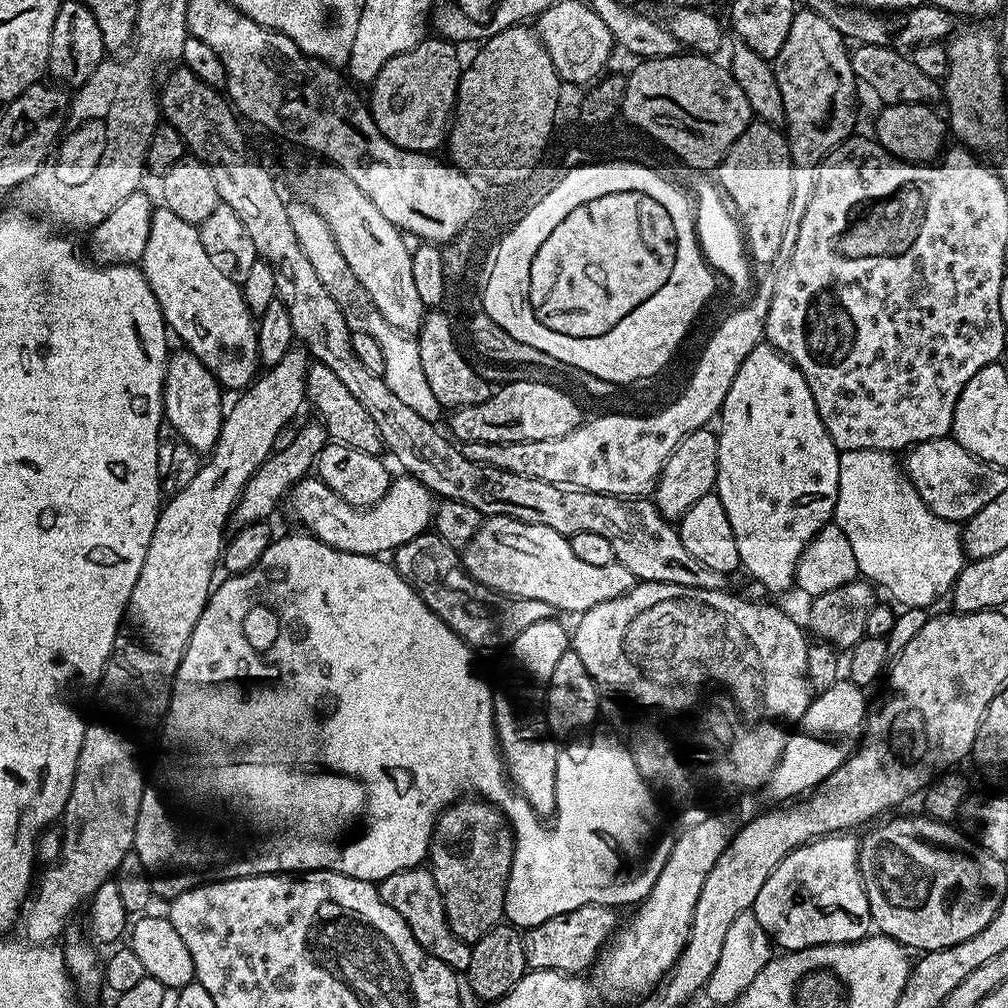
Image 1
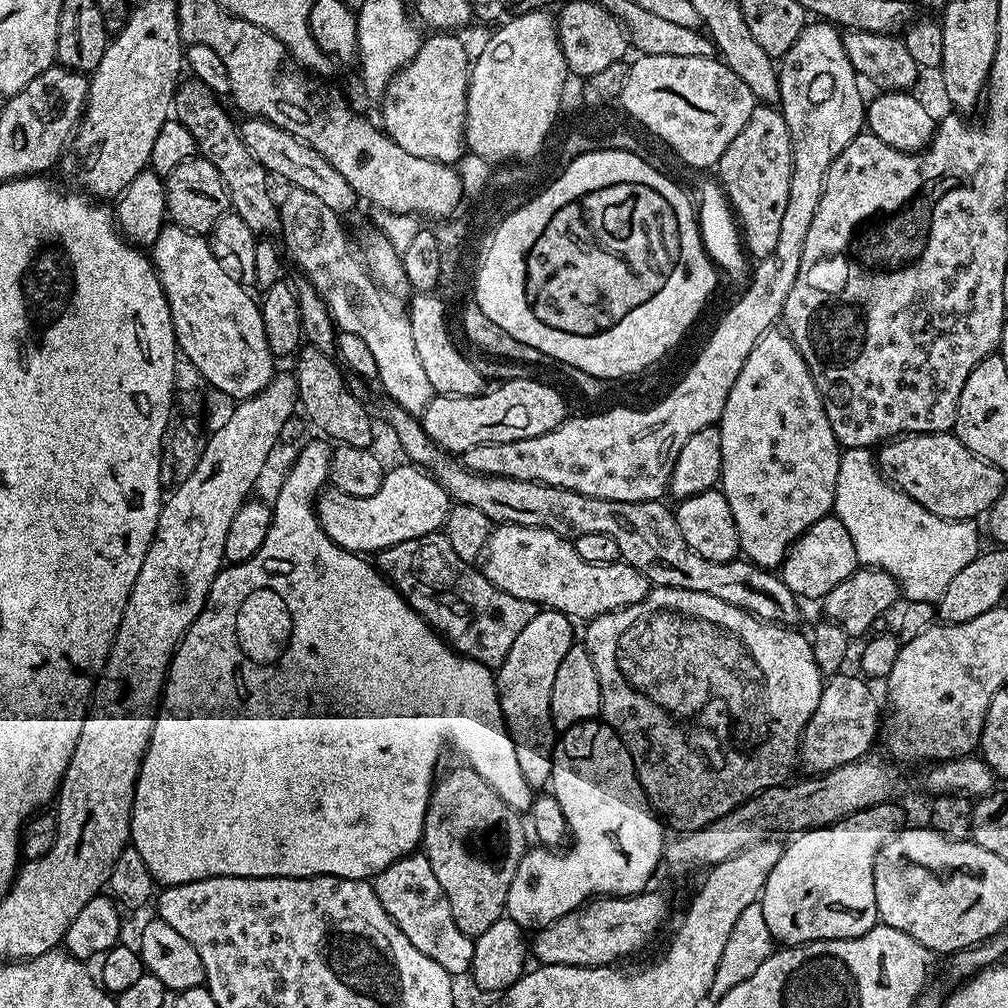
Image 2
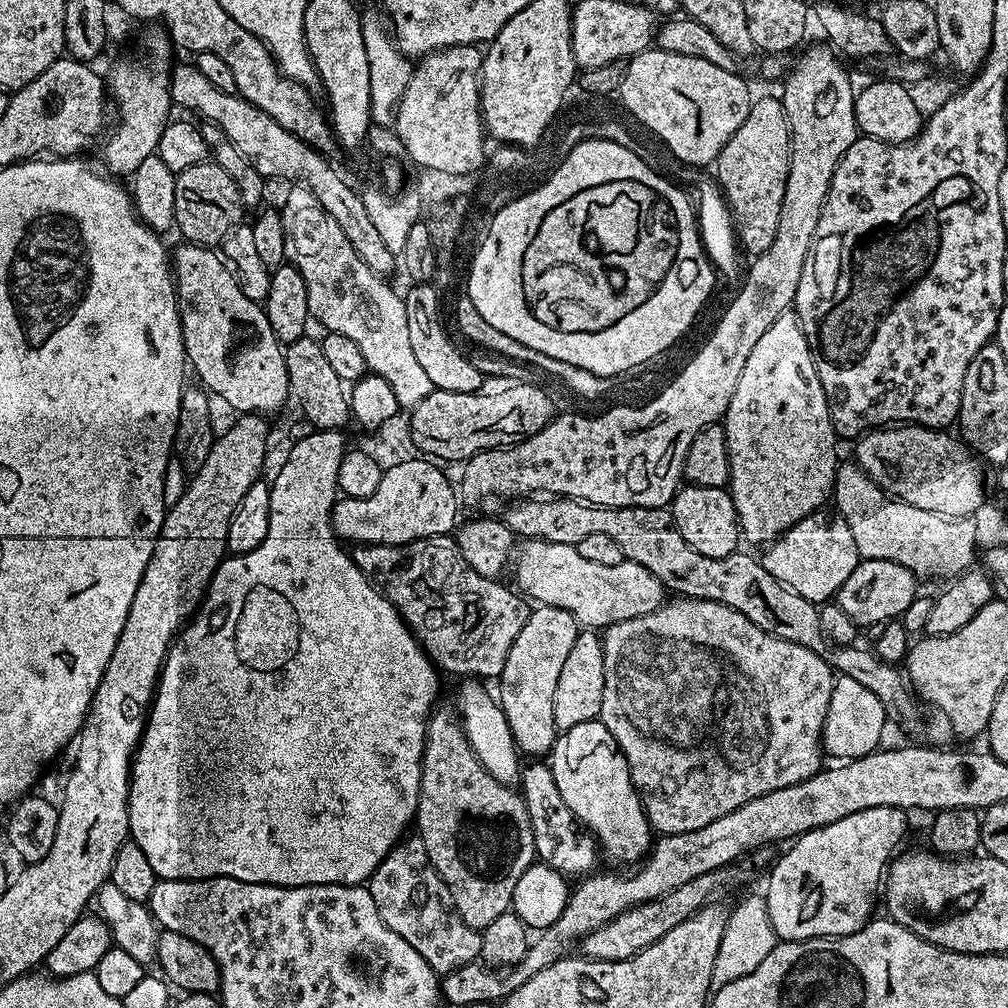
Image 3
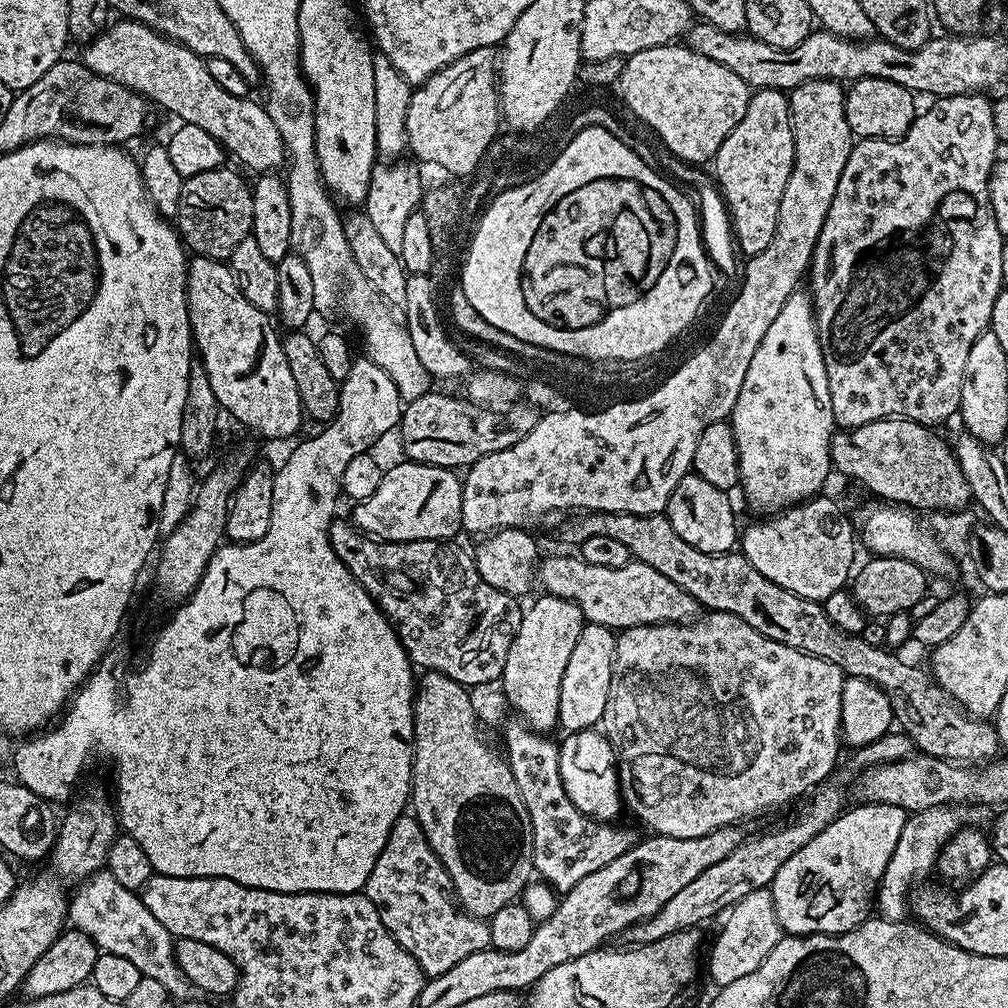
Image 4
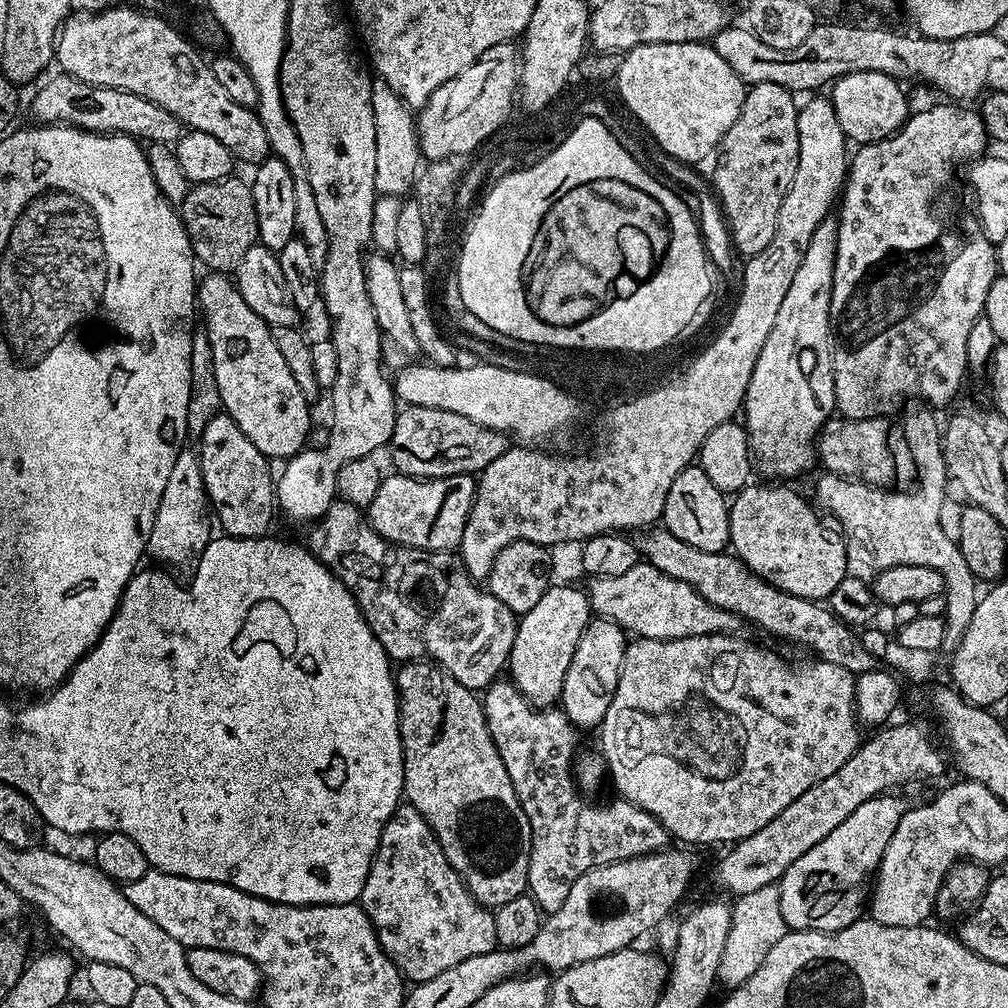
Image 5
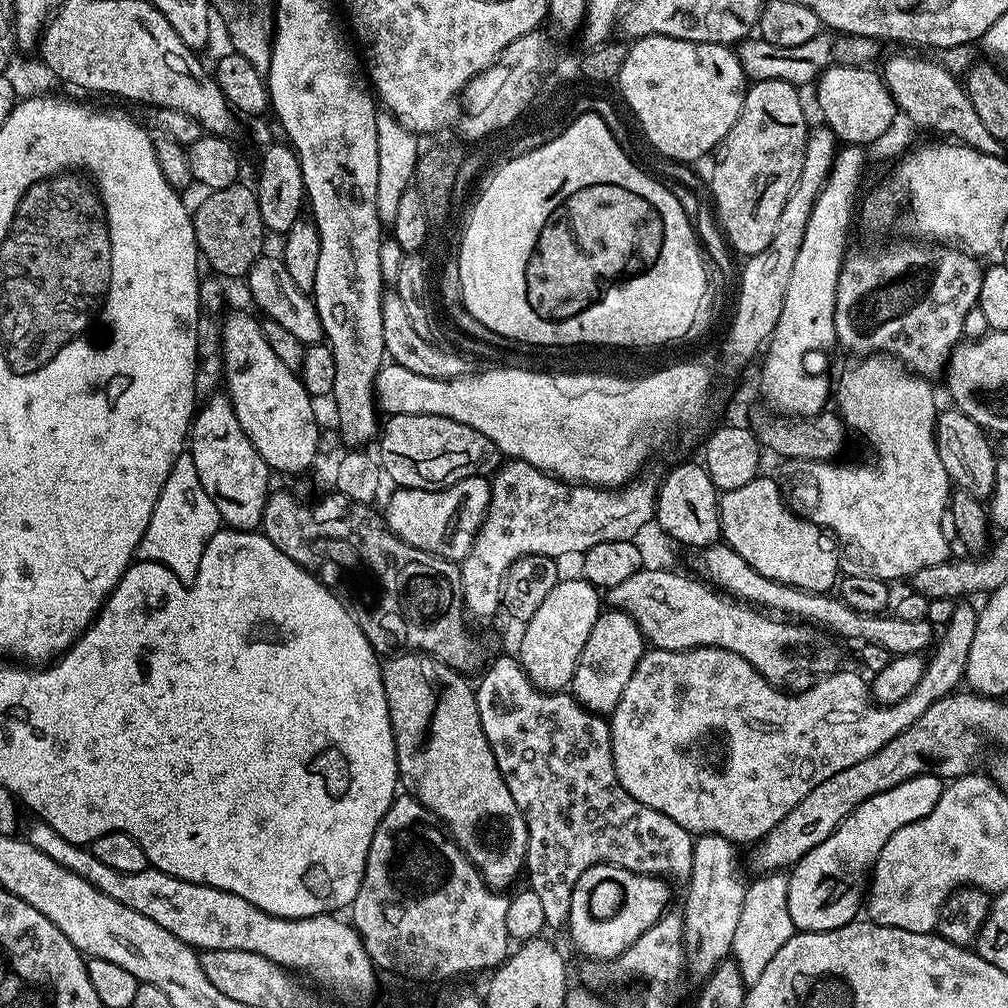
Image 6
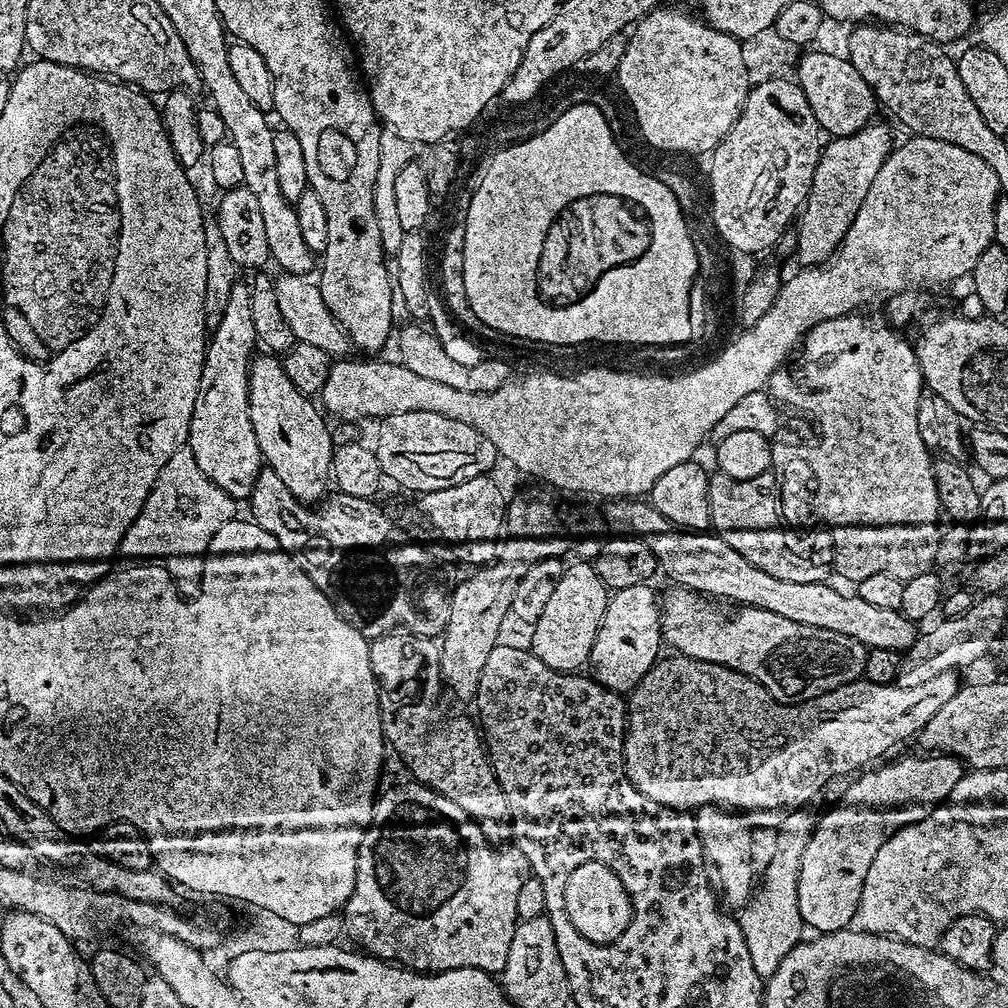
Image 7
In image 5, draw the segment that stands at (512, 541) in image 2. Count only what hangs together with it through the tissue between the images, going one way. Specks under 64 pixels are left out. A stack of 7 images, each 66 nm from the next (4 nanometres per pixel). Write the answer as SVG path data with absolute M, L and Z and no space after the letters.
M647 562L635 564L626 574L593 576L587 582L588 602L593 613L613 620L625 633L641 640L673 640L715 632L732 634L742 624L734 613L706 602L698 590L686 586L686 582L678 582L678 578L670 578L670 574L662 574L662 570Z

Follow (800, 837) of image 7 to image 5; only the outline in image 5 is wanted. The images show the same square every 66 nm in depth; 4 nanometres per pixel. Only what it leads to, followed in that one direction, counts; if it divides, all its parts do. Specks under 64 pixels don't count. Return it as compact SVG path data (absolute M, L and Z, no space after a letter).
M776 884L762 886L762 890L753 890L751 894L735 897L731 909L730 934L726 934L726 946L722 950L722 962L718 966L719 983L725 984L725 989L728 990L745 984L750 974L762 966L766 954L770 954L773 946L790 930L782 918L780 890Z

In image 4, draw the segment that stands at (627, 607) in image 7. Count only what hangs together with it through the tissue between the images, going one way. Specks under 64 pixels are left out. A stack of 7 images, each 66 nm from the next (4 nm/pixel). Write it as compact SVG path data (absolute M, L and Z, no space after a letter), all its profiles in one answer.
M585 623L582 634L562 674L562 694L558 698L559 727L565 733L595 729L604 719L606 698L610 698L610 678L612 677L612 655L616 649L617 633L606 626Z

